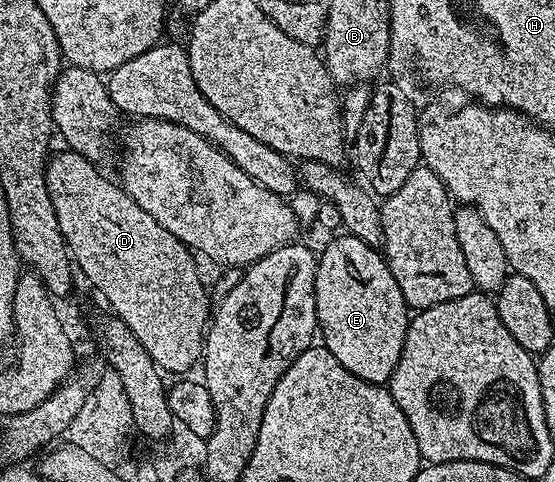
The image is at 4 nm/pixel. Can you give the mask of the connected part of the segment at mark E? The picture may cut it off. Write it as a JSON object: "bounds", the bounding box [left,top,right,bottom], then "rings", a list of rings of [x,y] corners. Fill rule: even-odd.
{"bounds":[315,234,411,385],"rings":[[[337,234],[332,238],[334,240],[319,252],[315,274],[315,306],[320,339],[325,339],[322,340],[324,348],[331,350],[331,354],[335,354],[335,358],[351,370],[351,374],[372,384],[388,385],[403,350],[411,309],[399,290],[399,282],[395,282],[391,274],[389,263],[378,249],[348,234]]]}

